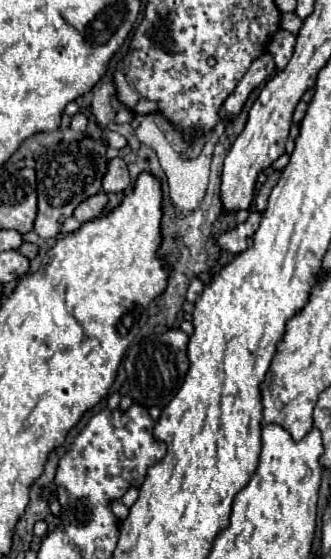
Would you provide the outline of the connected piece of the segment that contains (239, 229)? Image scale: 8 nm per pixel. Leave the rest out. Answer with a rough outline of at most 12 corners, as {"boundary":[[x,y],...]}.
{"boundary":[[250,213],[244,223],[222,233],[216,239],[220,249],[242,253],[258,229],[260,213]]}

